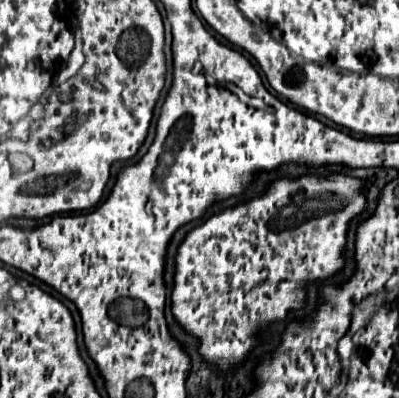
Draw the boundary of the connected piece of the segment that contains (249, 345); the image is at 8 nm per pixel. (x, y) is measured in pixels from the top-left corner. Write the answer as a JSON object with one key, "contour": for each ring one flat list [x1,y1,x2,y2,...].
{"contour":[[305,175,293,181,281,179,269,185,263,197,225,209,187,233,177,251,171,303,177,321,191,335,201,339,199,351,205,361,217,365,221,371,241,363,255,345,255,329,259,325,265,327,275,319,283,319,287,311,303,307,303,285,315,279,325,279,343,267,341,251,345,247,347,223,367,207,361,187,363,181,345,175]]}

